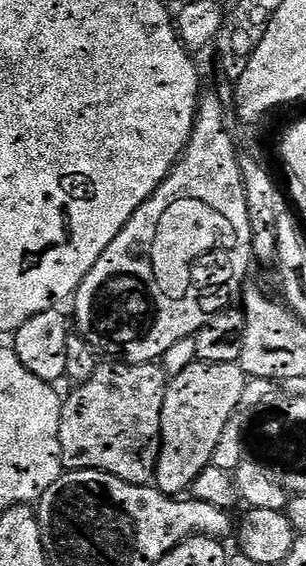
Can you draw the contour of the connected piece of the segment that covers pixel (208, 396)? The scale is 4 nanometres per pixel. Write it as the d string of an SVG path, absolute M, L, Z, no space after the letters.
M191 360L178 375L171 377L162 392L162 409L158 411L158 433L162 447L158 450L158 467L152 474L158 477L157 489L171 496L187 491L204 467L211 465L214 449L230 417L239 409L241 390L248 381L238 362L200 362Z

